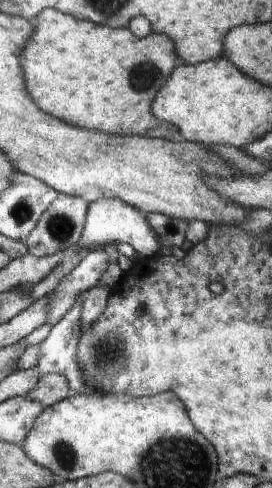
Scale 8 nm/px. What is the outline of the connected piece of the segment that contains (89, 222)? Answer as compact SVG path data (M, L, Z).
M103 198L87 207L87 217L78 244L66 250L90 248L104 248L105 244L122 243L130 244L140 257L151 257L161 253L157 234L149 228L144 216L136 207L127 205L120 199Z

